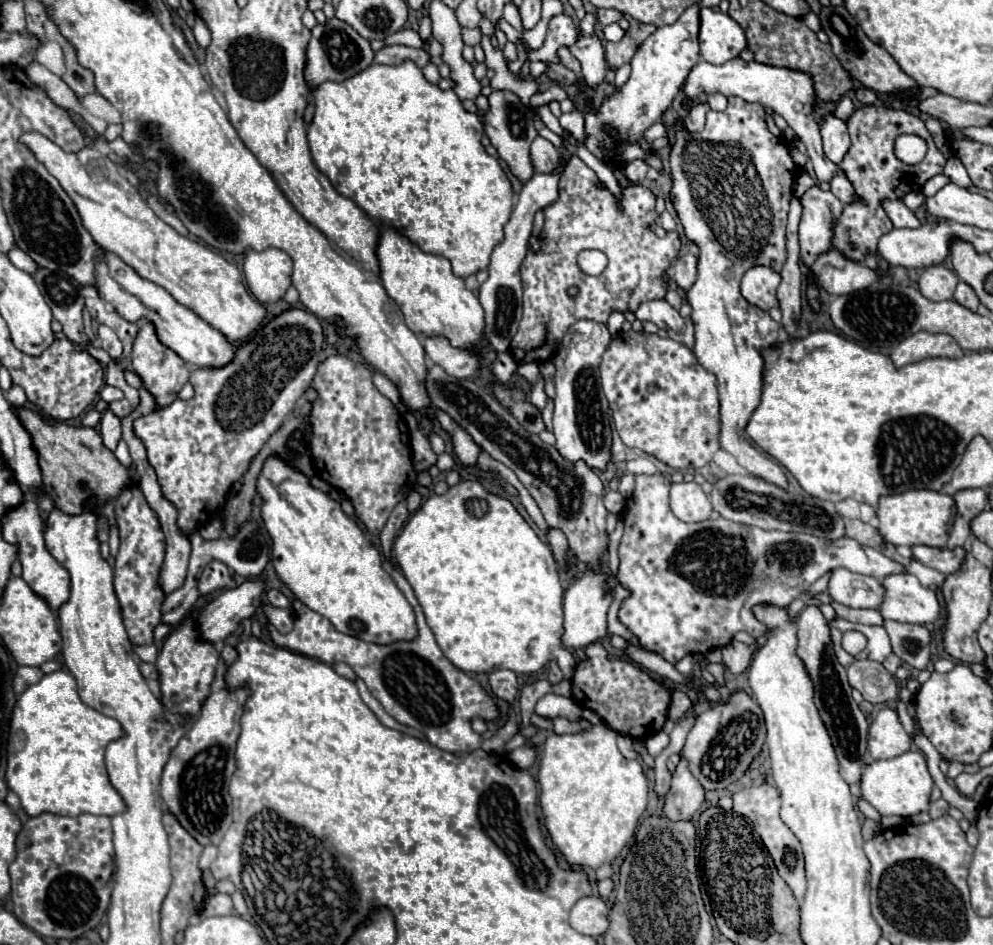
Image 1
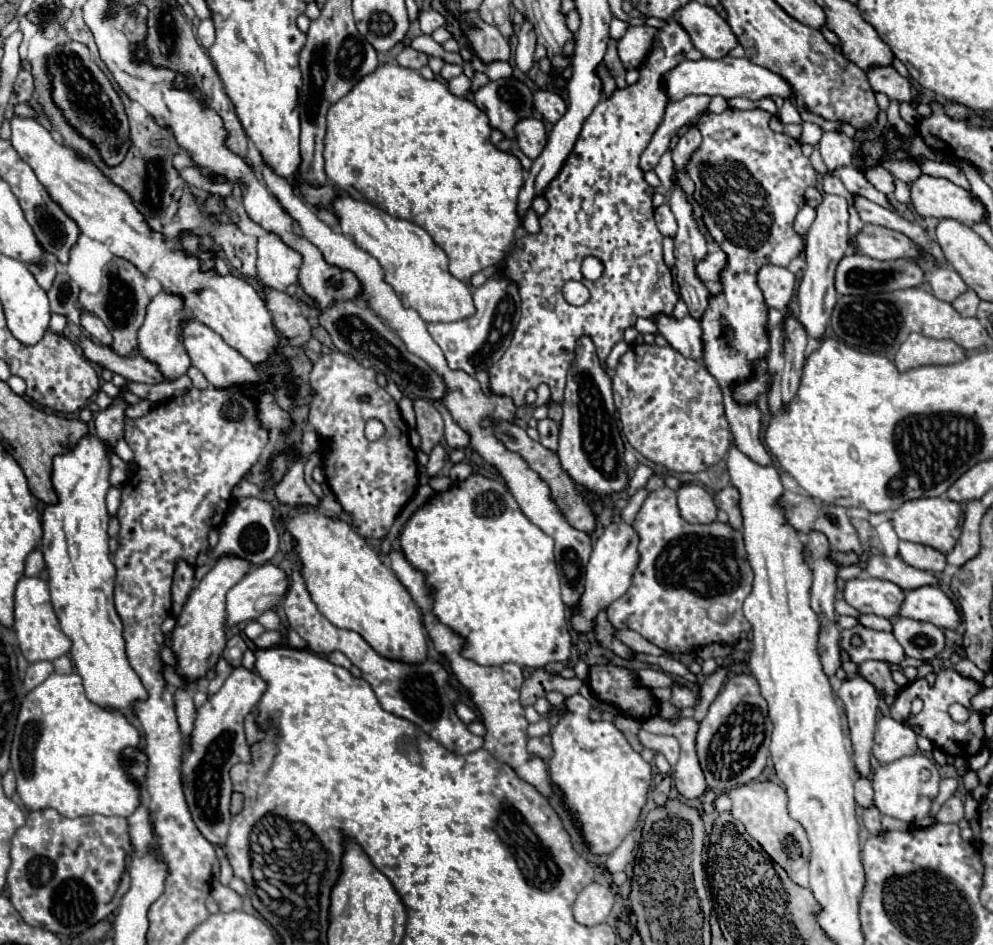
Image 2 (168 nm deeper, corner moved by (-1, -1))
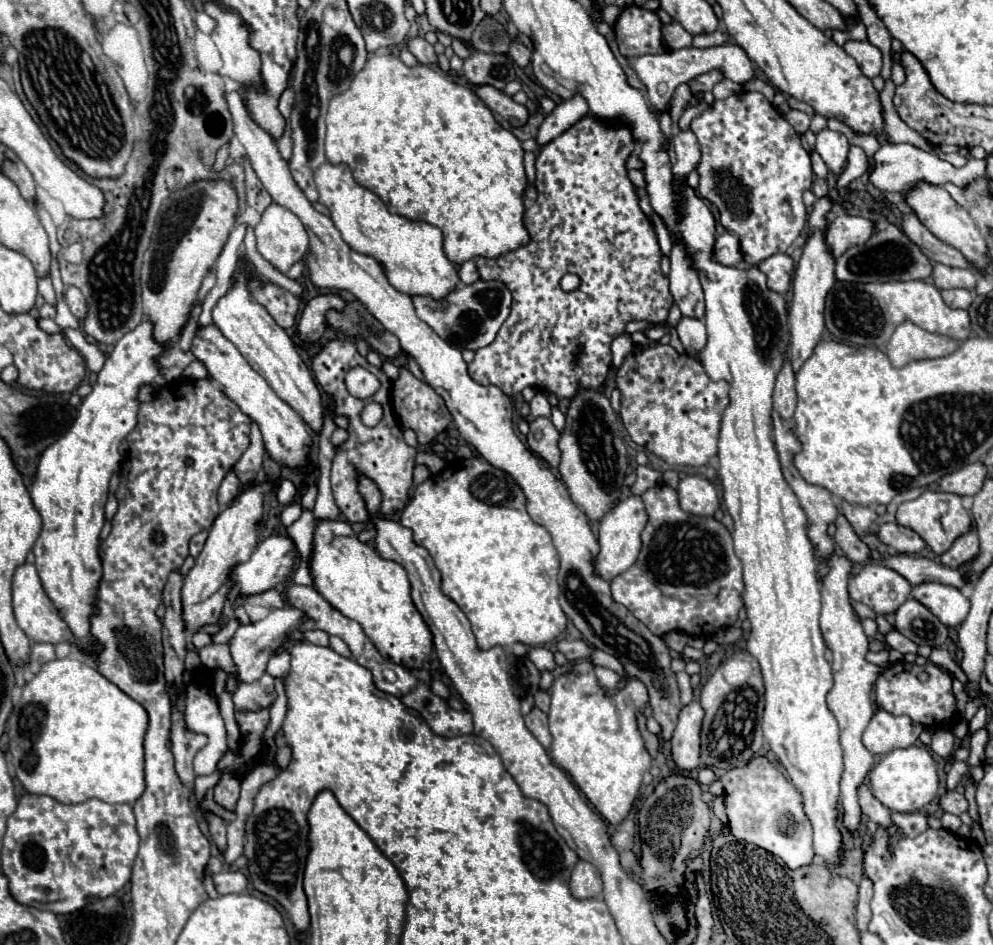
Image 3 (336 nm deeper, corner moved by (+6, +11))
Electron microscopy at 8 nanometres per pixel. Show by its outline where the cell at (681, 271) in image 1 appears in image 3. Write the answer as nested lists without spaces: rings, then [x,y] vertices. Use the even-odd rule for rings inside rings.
[[[723,232],[721,236],[717,236],[715,260],[725,264],[725,266],[735,266],[735,264],[739,264],[743,260],[741,244],[739,244],[739,236],[737,234]]]

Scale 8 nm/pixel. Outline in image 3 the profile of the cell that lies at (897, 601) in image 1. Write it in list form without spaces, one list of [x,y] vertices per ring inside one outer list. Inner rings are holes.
[[[925,582],[915,586],[911,596],[925,604],[949,628],[957,628],[969,612],[969,600],[953,586]]]

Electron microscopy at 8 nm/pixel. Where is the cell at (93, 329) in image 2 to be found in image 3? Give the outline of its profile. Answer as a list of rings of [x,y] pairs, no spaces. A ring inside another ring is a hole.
[[[69,286],[69,288],[65,290],[65,302],[67,302],[69,310],[73,312],[73,316],[85,318],[85,314],[87,314],[87,302],[85,302],[85,296],[81,294],[79,288]]]

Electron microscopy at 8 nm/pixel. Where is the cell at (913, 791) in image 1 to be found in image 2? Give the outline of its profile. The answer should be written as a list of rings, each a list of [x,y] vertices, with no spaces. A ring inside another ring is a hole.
[[[912,754],[904,756],[900,760],[894,760],[890,764],[884,764],[874,770],[872,774],[872,786],[874,786],[874,806],[884,814],[892,816],[904,822],[918,822],[928,816],[932,800],[938,794],[938,784],[940,784],[940,774],[936,764],[922,756],[922,754]]]

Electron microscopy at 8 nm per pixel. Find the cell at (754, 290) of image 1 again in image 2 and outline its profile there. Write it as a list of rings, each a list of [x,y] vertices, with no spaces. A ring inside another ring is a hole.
[[[766,264],[758,270],[756,280],[758,280],[758,288],[764,294],[766,306],[776,310],[786,310],[796,286],[794,274],[788,272],[786,268]]]

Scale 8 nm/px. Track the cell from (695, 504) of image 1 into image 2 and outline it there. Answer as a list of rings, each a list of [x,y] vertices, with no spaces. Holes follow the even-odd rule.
[[[686,484],[678,488],[678,508],[680,516],[690,524],[710,524],[716,520],[718,512],[712,496],[698,484]]]

